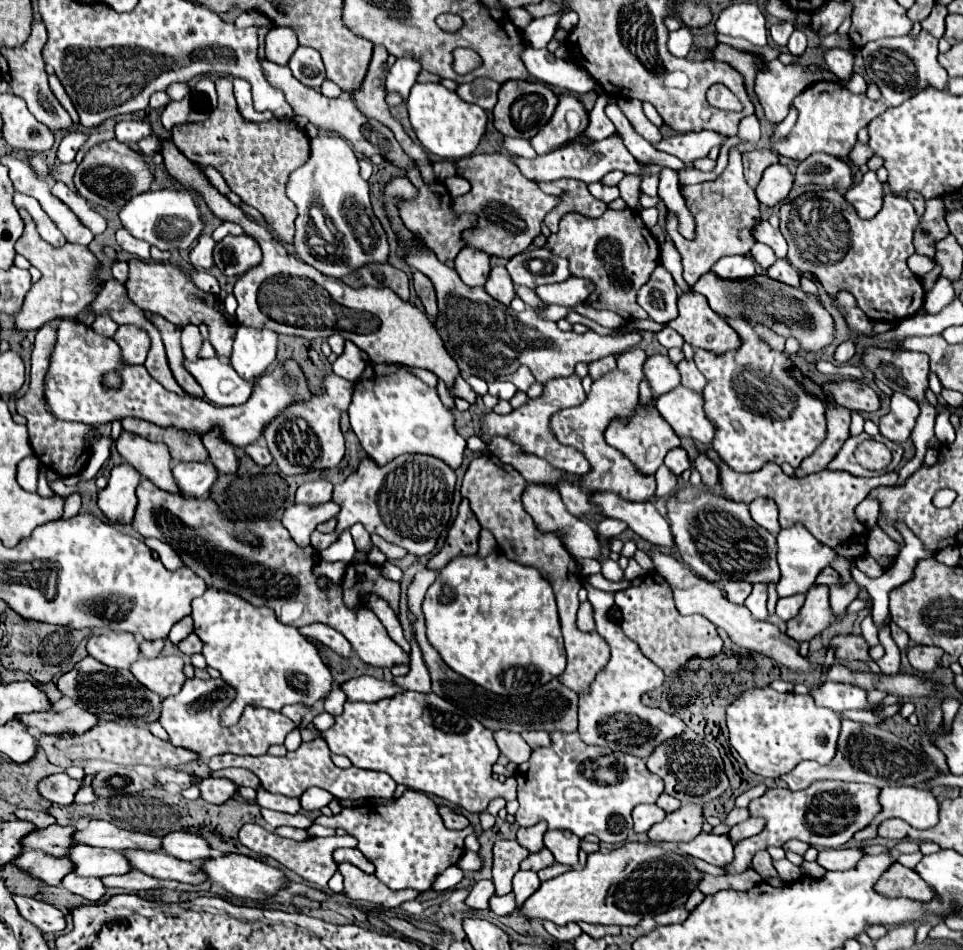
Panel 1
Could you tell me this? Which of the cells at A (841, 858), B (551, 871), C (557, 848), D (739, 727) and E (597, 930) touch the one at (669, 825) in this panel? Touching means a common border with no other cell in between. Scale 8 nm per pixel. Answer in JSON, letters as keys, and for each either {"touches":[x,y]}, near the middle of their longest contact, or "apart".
{"A":"apart","B":"apart","C":"apart","D":"apart","E":"apart"}

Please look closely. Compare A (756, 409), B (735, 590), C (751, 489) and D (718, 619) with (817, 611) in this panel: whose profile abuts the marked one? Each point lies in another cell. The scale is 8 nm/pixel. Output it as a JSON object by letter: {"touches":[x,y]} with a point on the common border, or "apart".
{"A":"apart","B":"apart","C":{"touches":[829,604]},"D":{"touches":[791,637]}}

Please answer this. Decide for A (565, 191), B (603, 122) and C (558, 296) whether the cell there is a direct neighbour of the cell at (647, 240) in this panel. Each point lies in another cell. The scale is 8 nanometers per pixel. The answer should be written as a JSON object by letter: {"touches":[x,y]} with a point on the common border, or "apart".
{"A":{"touches":[578,214]},"B":"apart","C":{"touches":[588,279]}}

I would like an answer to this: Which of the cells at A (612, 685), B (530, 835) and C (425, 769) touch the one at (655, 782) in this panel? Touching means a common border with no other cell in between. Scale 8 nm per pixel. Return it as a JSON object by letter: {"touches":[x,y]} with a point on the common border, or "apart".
{"A":{"touches":[621,751]},"B":{"touches":[535,823]},"C":{"touches":[516,786]}}

